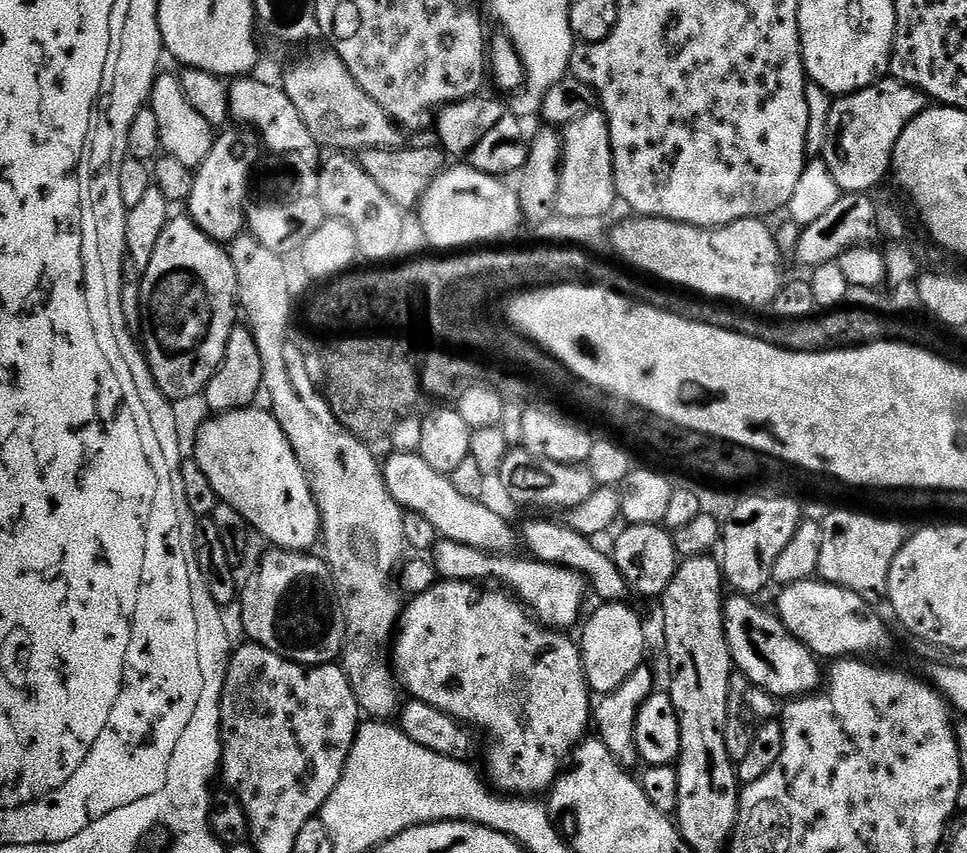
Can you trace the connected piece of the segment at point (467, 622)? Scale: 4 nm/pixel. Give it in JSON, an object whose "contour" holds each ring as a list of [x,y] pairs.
{"contour":[[[441,579],[439,582],[435,583],[432,588],[426,590],[425,592],[418,593],[413,595],[411,599],[409,599],[407,603],[403,605],[401,614],[400,614],[400,622],[398,625],[398,631],[394,636],[394,643],[390,649],[390,659],[392,662],[392,670],[398,681],[399,687],[403,689],[405,693],[413,700],[421,700],[422,702],[426,702],[430,706],[434,706],[438,710],[442,710],[446,714],[450,714],[455,720],[459,720],[473,729],[482,731],[488,735],[488,776],[487,779],[490,781],[491,787],[495,789],[497,793],[500,794],[511,794],[517,798],[528,798],[533,794],[540,794],[536,792],[544,792],[547,793],[549,789],[551,789],[552,785],[556,783],[558,777],[561,775],[562,769],[569,763],[572,751],[580,745],[580,741],[585,739],[589,735],[590,732],[590,721],[594,716],[594,700],[590,695],[590,689],[588,686],[588,679],[586,678],[586,674],[584,673],[584,663],[582,662],[582,658],[580,657],[580,645],[577,643],[575,639],[572,640],[571,635],[565,634],[560,630],[553,630],[550,628],[544,627],[543,624],[540,623],[539,620],[535,619],[531,612],[528,611],[527,608],[524,607],[521,601],[517,600],[515,595],[509,594],[508,596],[504,592],[495,592],[495,587],[492,586],[481,586],[479,583],[470,581],[470,580],[446,580]]]}

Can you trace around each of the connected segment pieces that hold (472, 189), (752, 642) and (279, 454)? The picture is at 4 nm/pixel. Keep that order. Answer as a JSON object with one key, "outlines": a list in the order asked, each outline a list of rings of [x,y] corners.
{"outlines":[[[[460,162],[455,165],[457,168],[452,168],[452,166],[445,167],[444,171],[438,173],[434,178],[434,182],[430,187],[426,190],[426,194],[424,195],[424,199],[420,201],[418,205],[418,213],[420,212],[420,228],[424,231],[424,236],[429,240],[430,243],[433,244],[436,248],[448,248],[444,250],[468,250],[473,246],[484,246],[487,240],[500,240],[503,236],[508,236],[511,232],[516,232],[520,228],[520,224],[522,225],[522,217],[520,214],[520,197],[517,195],[515,191],[512,192],[507,188],[505,181],[501,179],[499,176],[491,176],[490,174],[486,174],[485,172],[479,172],[478,170],[474,170],[473,168],[468,167],[467,164]]],[[[732,594],[724,602],[724,629],[726,630],[726,642],[730,646],[732,663],[735,671],[744,675],[743,679],[753,688],[759,688],[761,692],[767,692],[773,698],[799,698],[807,696],[819,689],[822,684],[821,661],[813,656],[812,651],[800,640],[795,640],[786,630],[786,626],[780,621],[779,616],[768,612],[747,596]]],[[[260,406],[251,408],[239,408],[233,412],[222,412],[213,415],[212,420],[208,420],[200,428],[200,433],[196,436],[196,453],[194,459],[198,466],[202,466],[202,474],[206,474],[206,478],[210,478],[210,486],[214,486],[214,494],[217,501],[222,504],[234,506],[234,510],[238,510],[238,514],[242,514],[242,518],[246,518],[249,529],[253,533],[261,532],[266,539],[269,540],[269,545],[275,546],[277,549],[285,552],[308,552],[309,550],[321,543],[322,540],[322,521],[320,519],[320,511],[316,505],[316,499],[312,493],[312,487],[308,484],[308,476],[302,470],[302,466],[298,462],[298,458],[294,454],[294,450],[290,446],[290,442],[286,438],[286,434],[282,430],[282,426],[278,426],[278,422],[272,416],[271,411],[260,409]]]]}

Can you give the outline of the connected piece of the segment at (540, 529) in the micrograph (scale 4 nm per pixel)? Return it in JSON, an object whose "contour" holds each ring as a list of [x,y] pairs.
{"contour":[[[528,520],[522,528],[522,544],[528,547],[527,555],[534,560],[540,560],[543,564],[557,564],[559,568],[574,570],[597,592],[604,602],[620,602],[629,595],[626,586],[626,578],[618,570],[611,555],[607,551],[599,552],[589,537],[578,534],[567,523],[555,524],[552,520]]]}

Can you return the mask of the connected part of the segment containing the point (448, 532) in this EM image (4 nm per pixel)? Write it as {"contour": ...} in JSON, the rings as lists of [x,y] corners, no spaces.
{"contour":[[[396,452],[388,461],[383,461],[382,467],[390,494],[401,508],[422,514],[422,518],[434,526],[437,537],[493,554],[511,553],[515,549],[512,547],[518,544],[517,529],[515,532],[494,509],[487,508],[484,500],[462,498],[462,494],[454,490],[451,479],[433,470],[416,452]]]}

